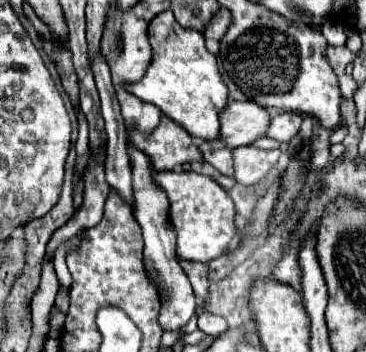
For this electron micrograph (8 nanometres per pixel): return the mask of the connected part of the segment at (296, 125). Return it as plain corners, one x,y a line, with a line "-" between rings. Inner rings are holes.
274,112
270,118
270,126
266,130
268,138
274,138
278,142
292,142
300,132
302,116
290,114
290,112

